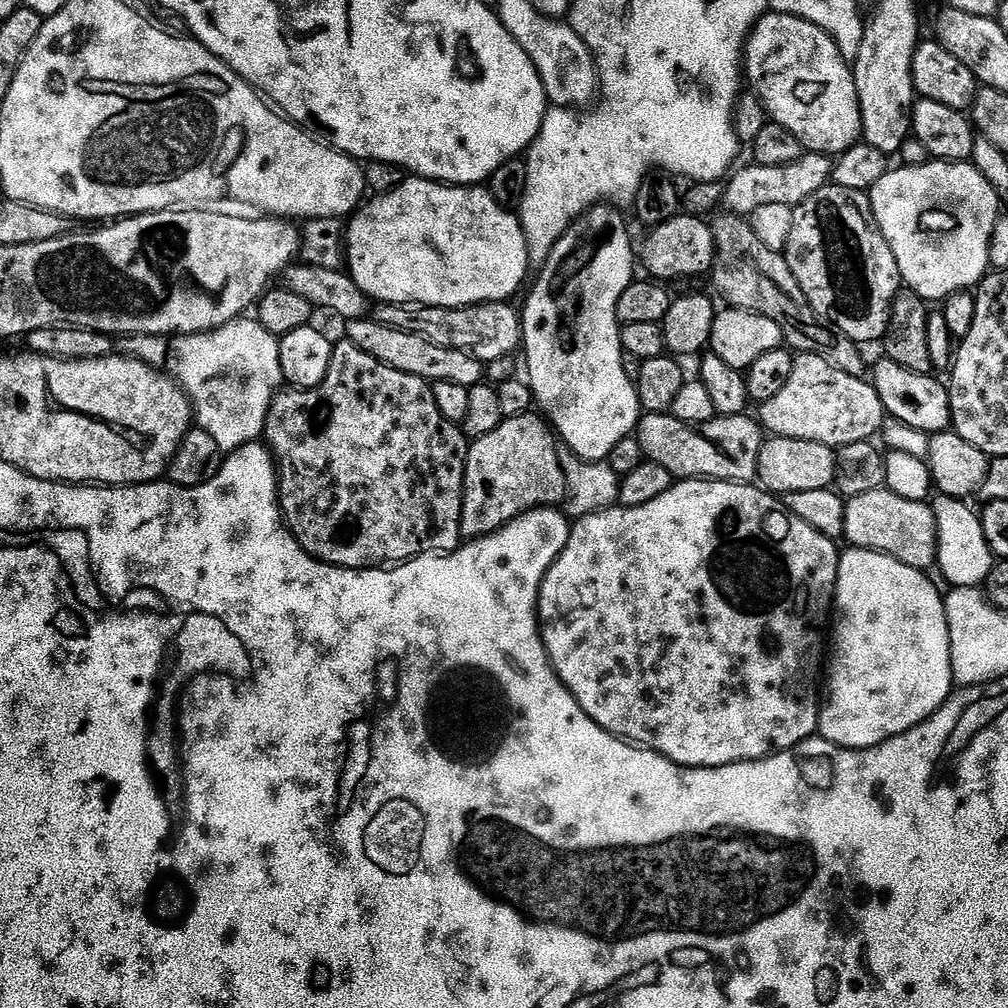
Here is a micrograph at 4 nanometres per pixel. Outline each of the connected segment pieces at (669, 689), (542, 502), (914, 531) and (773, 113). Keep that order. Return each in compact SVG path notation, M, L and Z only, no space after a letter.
M681 479L679 482L673 483L672 488L666 490L666 494L658 494L658 498L654 498L654 502L646 502L646 506L605 508L602 512L579 517L571 525L566 546L558 554L556 561L548 567L548 573L544 575L544 581L540 583L538 623L540 625L540 637L544 639L544 648L548 651L548 659L552 662L552 669L560 675L560 681L566 685L569 694L580 703L585 714L599 728L605 728L612 735L629 741L633 745L643 746L653 752L658 752L666 759L680 765L681 768L721 768L727 764L737 764L747 760L765 760L767 756L774 756L778 752L797 748L803 740L811 740L817 735L822 707L822 661L826 656L826 628L824 632L823 624L827 620L829 623L830 613L834 608L834 593L841 549L836 548L837 541L835 539L822 535L821 532L814 530L806 522L793 519L787 511L781 510L779 507L777 507L778 509L771 508L767 499L769 500L769 497L759 487L748 482L731 484L725 480Z
M532 415L507 417L497 428L490 430L490 434L467 445L461 537L483 538L520 519L533 508L565 503L568 487L557 441L549 425L539 415Z
M887 487L851 497L844 506L845 541L854 548L869 548L898 558L911 568L928 570L937 563L936 524L931 503L902 498Z
M765 14L752 26L746 41L746 68L748 80L756 91L758 99L764 103L763 111L767 119L772 120L793 141L804 147L808 154L819 154L829 158L839 157L841 152L848 151L857 143L861 135L860 107L856 97L856 84L852 80L852 68L849 61L840 55L832 39L825 39L824 48L811 36L809 25L798 16L783 14Z

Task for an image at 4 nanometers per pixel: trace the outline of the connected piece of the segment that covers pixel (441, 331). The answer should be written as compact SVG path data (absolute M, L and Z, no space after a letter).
M476 304L473 308L446 308L439 314L424 314L420 321L414 327L415 335L420 336L424 340L429 340L434 346L439 348L449 348L450 350L458 350L462 354L472 356L479 364L485 366L495 364L497 362L507 361L508 355L512 351L519 349L522 344L522 320L519 315L516 316L503 304Z

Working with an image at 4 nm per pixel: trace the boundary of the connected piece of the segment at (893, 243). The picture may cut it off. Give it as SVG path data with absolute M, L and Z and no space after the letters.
M932 160L931 162L925 162L923 164L899 167L900 168L893 167L891 170L885 172L882 178L878 178L878 182L874 182L874 186L867 193L866 199L868 199L869 206L872 207L870 216L874 221L874 227L878 233L879 239L881 241L884 239L885 242L888 243L888 248L892 251L892 260L896 263L896 268L900 271L900 276L904 279L905 286L908 287L905 289L907 289L911 295L919 296L920 299L925 302L931 302L931 300L943 302L956 292L975 289L990 271L988 250L992 245L992 233L995 232L998 227L998 221L996 221L996 202L992 198L992 195L994 195L992 186L989 184L988 180L981 175L975 163L972 162Z

